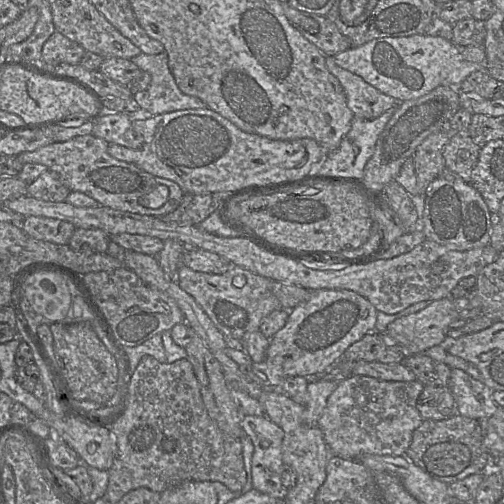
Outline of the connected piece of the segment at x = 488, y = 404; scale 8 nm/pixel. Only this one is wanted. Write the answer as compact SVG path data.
M461 369L451 370L449 388L456 400L458 414L464 417L485 421L498 409L492 399L492 390Z

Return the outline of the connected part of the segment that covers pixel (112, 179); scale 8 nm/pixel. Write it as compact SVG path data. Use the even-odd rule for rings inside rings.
M88 134L72 138L65 142L53 142L31 152L22 152L17 155L17 158L23 164L37 163L45 165L47 169L54 172L58 176L60 181L67 186L70 191L82 192L95 199L102 206L154 217L163 217L175 211L180 206L185 194L177 183L168 179L155 177L132 163L121 161L112 157L108 153L108 147L109 143L106 140L92 134ZM158 185L164 185L169 189L169 197L167 202L158 209L150 209L142 206L139 203L139 199L150 193Z

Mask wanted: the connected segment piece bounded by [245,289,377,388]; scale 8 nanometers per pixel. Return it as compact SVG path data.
M313 290L311 291L310 297L307 301L300 303L289 311L289 316L285 326L270 339L265 360L259 363L253 362L249 368L245 369L246 374L251 380L261 385L263 388L280 387L282 381L288 377L300 376L306 377L309 380L313 379L313 377L315 377L317 374L324 373L331 365L333 365L349 346L360 340L365 334L375 331L376 320L377 309L366 298L356 292L349 290Z

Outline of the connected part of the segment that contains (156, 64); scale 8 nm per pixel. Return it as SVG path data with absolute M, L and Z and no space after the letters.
M165 51L156 55L140 53L131 61L141 71L151 75L149 87L133 97L142 109L153 116L179 110L208 108L199 98L182 93L169 69Z

